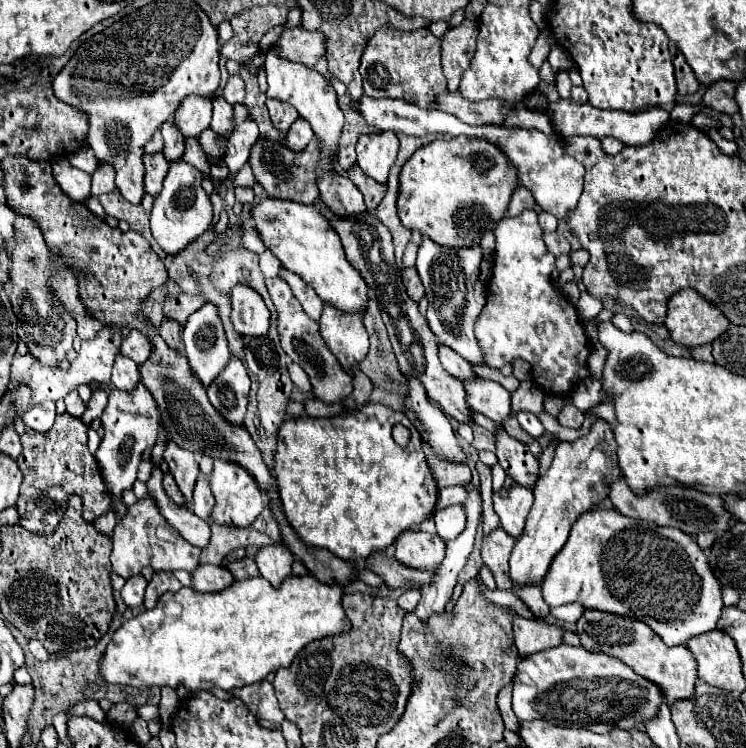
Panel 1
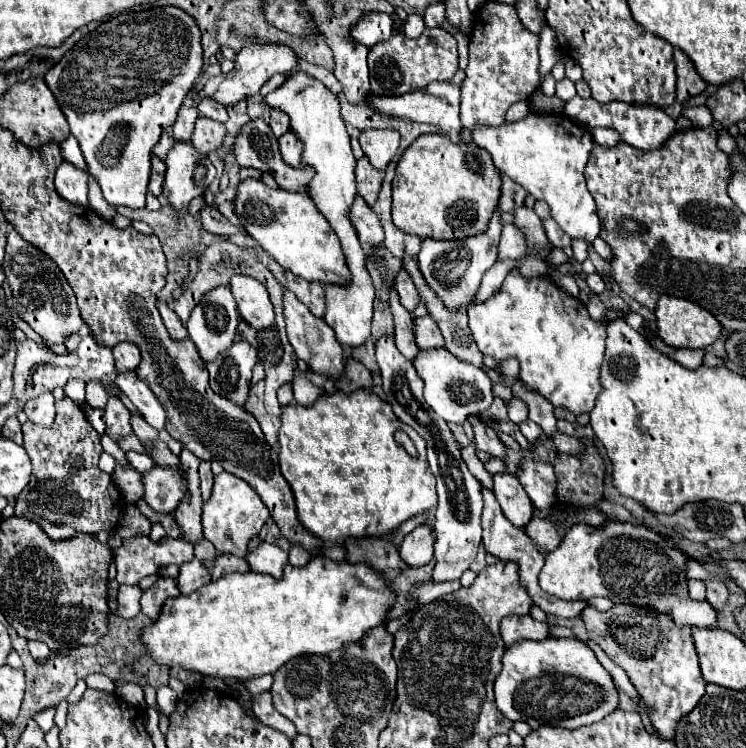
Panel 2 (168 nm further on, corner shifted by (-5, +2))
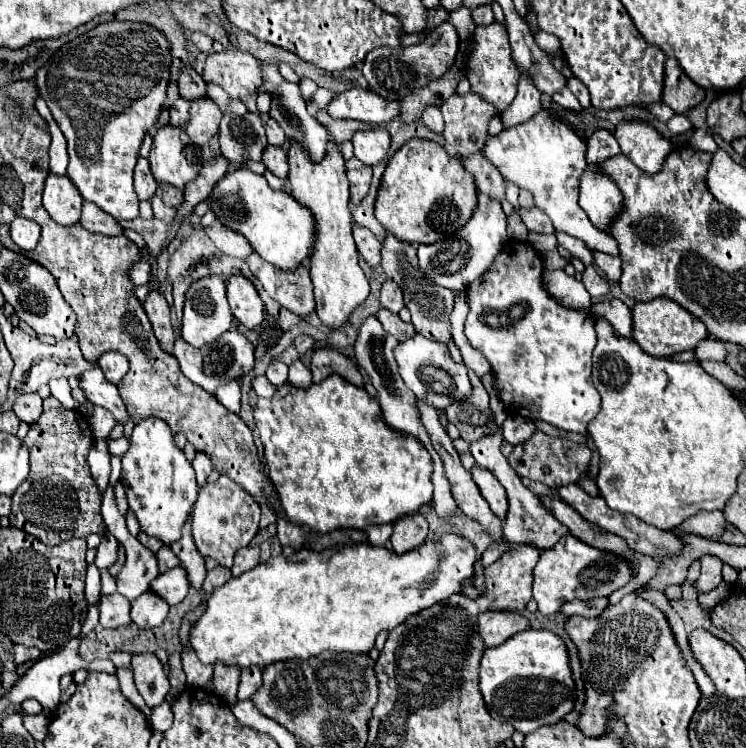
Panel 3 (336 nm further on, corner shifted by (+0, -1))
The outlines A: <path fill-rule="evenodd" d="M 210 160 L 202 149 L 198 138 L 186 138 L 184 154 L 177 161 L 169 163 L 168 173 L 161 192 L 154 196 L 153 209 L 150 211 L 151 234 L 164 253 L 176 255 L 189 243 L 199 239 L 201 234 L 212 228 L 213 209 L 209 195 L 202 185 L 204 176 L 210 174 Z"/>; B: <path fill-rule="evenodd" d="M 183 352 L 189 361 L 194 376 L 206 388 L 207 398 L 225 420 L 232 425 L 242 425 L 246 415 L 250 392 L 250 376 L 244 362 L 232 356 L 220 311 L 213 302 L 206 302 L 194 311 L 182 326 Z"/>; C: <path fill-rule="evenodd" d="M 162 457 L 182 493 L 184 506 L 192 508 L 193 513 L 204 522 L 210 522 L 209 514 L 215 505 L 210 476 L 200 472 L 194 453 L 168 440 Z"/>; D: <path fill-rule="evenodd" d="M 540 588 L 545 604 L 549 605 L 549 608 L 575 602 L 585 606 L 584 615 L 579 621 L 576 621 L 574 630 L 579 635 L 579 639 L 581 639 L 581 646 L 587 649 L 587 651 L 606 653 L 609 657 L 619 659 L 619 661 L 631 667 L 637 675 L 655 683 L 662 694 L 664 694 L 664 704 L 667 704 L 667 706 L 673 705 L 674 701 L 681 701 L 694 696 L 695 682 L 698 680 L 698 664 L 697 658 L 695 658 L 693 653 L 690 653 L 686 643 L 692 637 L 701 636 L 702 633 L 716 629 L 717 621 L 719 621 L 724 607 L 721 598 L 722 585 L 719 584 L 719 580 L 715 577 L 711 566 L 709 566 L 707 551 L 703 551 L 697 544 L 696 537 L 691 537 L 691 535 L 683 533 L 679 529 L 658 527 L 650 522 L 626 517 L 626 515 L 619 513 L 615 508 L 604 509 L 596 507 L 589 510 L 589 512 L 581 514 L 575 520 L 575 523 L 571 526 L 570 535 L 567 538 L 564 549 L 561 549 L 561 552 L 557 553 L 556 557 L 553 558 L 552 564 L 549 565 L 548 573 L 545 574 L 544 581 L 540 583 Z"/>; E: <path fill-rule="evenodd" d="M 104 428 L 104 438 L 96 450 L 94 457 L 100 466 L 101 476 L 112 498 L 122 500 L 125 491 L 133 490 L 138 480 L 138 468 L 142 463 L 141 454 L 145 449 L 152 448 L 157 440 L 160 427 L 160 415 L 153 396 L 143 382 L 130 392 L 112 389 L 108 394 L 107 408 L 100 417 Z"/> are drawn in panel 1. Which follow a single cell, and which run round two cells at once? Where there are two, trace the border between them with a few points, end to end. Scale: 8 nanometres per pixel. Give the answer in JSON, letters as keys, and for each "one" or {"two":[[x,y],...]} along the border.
{"A":{"two":[[181,159],[191,164],[204,175]]},"B":{"two":[[232,356],[219,372],[206,388]]},"C":{"two":[[200,472],[196,476],[193,485],[192,507]]},"D":{"two":[[586,609],[594,608],[641,620],[667,645],[685,645]]},"E":"one"}

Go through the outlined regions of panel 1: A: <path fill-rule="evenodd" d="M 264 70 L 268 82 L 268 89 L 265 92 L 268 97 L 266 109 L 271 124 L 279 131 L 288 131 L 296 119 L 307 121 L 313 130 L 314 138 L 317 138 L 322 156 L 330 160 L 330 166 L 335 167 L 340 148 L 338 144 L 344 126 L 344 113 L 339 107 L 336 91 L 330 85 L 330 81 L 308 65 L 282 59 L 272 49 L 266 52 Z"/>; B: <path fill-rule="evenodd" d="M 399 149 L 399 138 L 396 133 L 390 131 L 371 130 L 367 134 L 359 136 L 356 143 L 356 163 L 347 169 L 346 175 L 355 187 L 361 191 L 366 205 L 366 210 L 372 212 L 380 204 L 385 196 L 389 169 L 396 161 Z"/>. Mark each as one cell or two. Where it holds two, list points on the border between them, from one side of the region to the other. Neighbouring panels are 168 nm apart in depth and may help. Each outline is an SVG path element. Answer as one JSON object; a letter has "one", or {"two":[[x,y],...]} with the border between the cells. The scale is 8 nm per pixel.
{"A":{"two":[[268,98],[276,98],[282,102],[287,102],[296,110],[299,117]]},"B":{"two":[[356,161],[356,164],[368,176],[384,184]]}}

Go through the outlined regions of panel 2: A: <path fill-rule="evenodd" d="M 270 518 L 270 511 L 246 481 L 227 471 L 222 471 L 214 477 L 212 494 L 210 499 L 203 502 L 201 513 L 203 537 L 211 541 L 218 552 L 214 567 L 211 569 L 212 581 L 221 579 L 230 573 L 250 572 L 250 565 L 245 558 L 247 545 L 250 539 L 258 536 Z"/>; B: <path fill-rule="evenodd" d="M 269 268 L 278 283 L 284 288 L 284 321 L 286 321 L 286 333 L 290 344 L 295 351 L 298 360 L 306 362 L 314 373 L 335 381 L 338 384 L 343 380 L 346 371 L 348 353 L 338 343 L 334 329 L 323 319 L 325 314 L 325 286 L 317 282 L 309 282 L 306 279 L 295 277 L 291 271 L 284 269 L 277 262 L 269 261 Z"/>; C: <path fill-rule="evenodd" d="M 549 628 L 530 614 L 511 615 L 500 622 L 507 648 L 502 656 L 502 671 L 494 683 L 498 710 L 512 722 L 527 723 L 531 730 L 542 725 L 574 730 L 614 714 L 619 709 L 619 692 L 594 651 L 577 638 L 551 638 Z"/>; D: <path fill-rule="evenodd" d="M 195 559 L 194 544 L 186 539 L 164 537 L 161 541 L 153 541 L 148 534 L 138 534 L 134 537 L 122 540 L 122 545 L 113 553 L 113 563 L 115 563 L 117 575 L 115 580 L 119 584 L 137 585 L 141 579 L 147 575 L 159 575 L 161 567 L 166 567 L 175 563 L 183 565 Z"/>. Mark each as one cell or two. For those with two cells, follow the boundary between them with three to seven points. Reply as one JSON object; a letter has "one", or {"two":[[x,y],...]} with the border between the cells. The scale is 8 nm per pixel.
{"A":{"two":[[218,554],[230,552],[244,558]]},"B":{"two":[[284,290],[290,290],[316,316],[322,318]]},"C":{"two":[[549,636],[542,640],[524,639],[507,647]]},"D":"one"}

